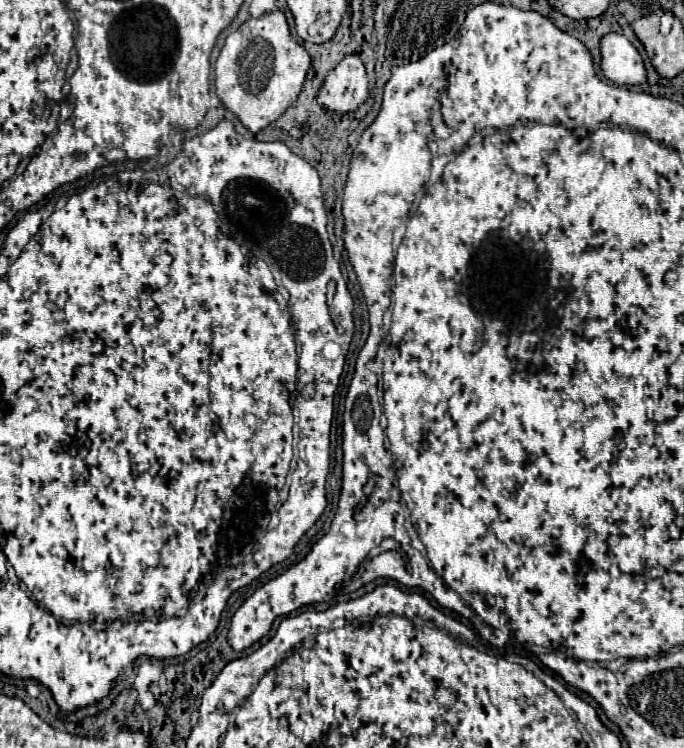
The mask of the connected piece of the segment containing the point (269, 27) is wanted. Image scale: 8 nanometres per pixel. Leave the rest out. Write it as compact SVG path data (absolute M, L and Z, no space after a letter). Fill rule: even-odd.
M275 10L261 18L249 18L231 32L215 64L215 86L221 104L233 112L241 124L259 132L275 122L299 96L311 58L291 36L285 14Z

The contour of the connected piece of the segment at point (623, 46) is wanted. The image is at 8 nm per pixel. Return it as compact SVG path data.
M617 32L601 38L601 70L605 78L619 86L641 84L647 80L641 54L623 34Z

